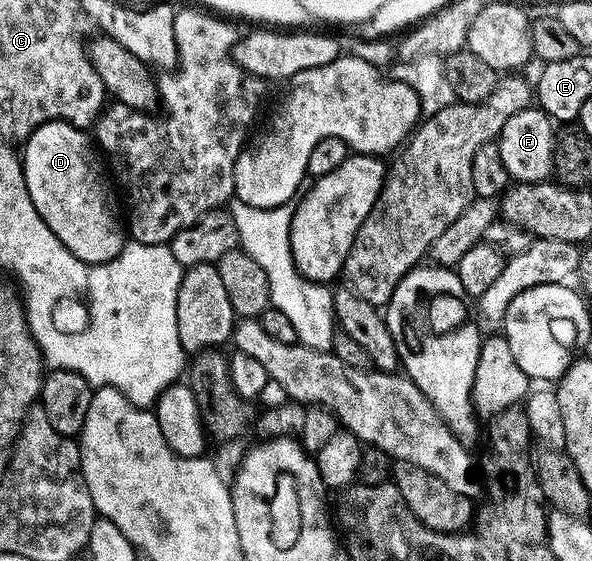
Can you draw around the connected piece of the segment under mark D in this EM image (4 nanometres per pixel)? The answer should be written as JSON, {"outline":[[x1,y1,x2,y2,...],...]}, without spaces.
{"outline":[[50,120,27,137,21,148,21,159,25,186,29,186,29,198,33,198,37,214,45,218,45,226,49,226,49,230,61,238,61,242,74,256,86,264,104,264,121,254,125,243,125,220,121,215,120,201,115,201,117,188,92,137,84,129,74,128,64,120]]}

